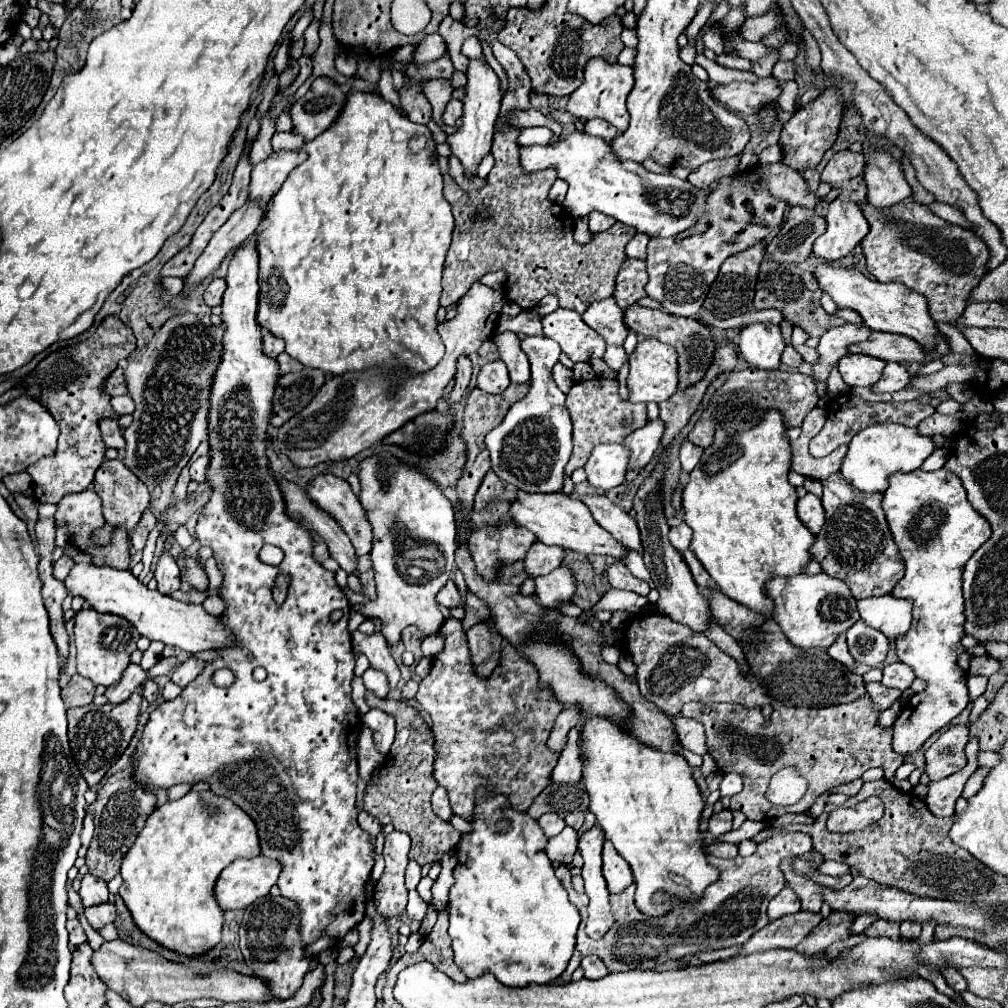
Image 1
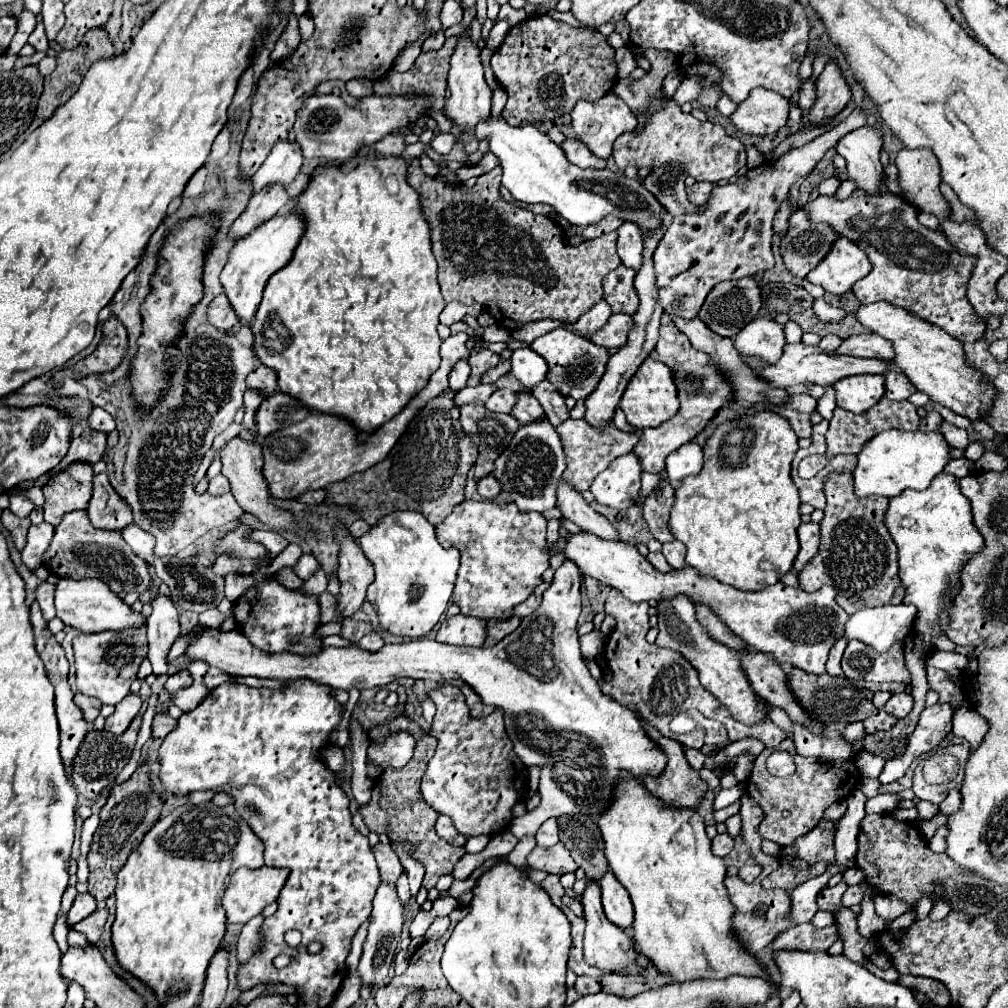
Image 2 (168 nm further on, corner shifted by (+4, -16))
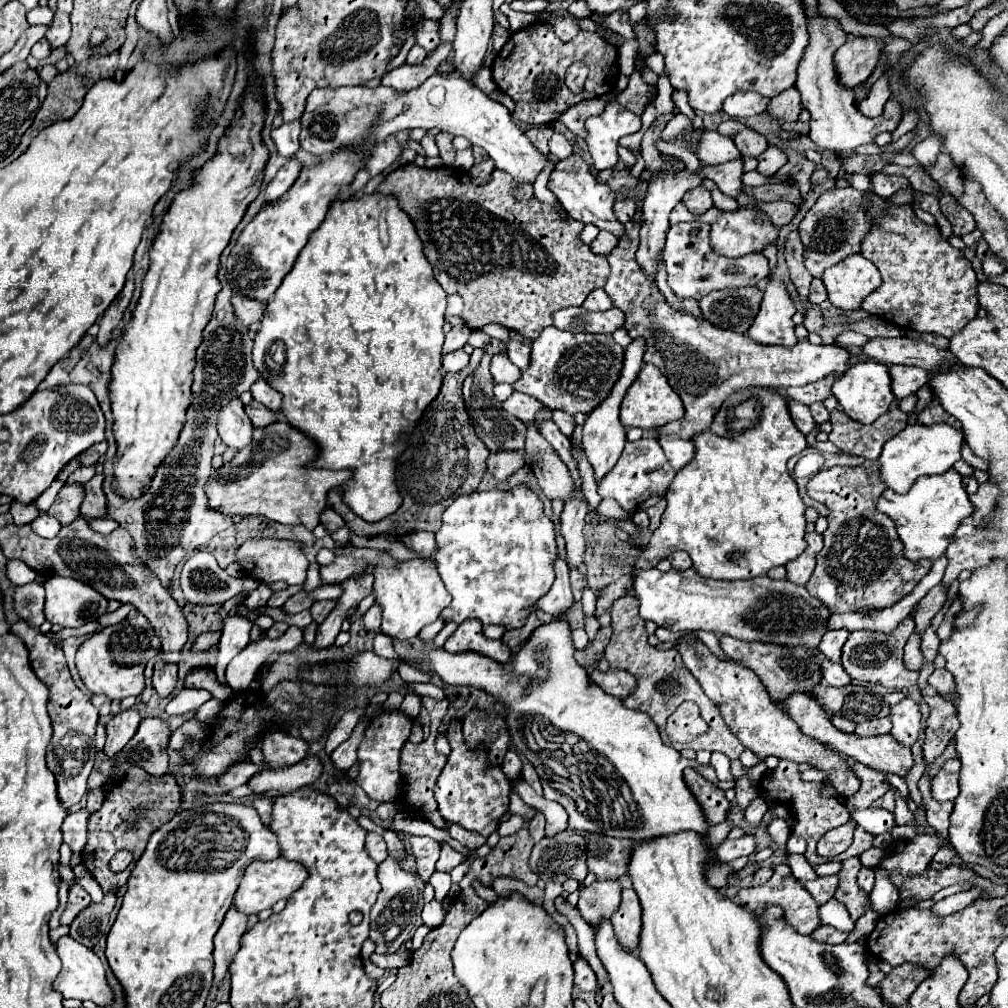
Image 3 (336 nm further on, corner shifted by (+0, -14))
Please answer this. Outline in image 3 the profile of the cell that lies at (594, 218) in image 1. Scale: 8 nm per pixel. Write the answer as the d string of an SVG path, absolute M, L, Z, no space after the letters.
M633 198L617 200L615 206L613 206L613 212L615 212L615 218L619 218L621 224L633 220L633 214L635 214L635 200L633 200Z

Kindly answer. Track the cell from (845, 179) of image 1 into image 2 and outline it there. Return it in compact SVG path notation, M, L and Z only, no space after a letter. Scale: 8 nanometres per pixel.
M841 236L835 242L835 248L831 248L831 252L827 254L827 260L813 268L807 280L835 296L843 296L853 288L857 280L865 278L869 270L871 264L867 254L851 244L851 240Z

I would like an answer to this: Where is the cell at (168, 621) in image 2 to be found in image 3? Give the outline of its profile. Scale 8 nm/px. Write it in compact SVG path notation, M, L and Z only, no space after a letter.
M157 664L157 672L153 672L153 688L159 696L169 696L177 684L177 664Z

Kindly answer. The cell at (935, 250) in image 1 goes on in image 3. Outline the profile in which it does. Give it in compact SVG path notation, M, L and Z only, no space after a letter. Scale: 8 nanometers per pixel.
M865 192L863 198L867 200L869 208L865 210L867 218L871 218L871 230L861 242L861 254L869 258L877 270L883 276L883 282L879 290L873 290L865 300L863 300L863 310L869 314L881 316L889 322L895 322L899 328L909 328L917 332L933 332L945 338L953 338L967 326L977 316L979 302L977 302L977 276L971 268L971 264L963 258L963 252L953 248L945 238L941 238L941 232L937 226L929 226L921 222L913 208L909 204L895 204L891 198L883 198L875 192Z

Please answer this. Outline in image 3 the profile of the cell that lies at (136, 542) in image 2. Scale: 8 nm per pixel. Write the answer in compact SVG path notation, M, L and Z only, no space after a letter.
M87 518L87 520L89 520L93 530L105 535L110 534L119 527L119 523L107 518Z

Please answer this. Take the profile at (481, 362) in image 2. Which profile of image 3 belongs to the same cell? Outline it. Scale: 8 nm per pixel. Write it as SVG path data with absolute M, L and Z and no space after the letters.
M473 350L471 364L467 370L461 370L457 374L445 374L443 386L439 396L425 408L423 416L419 418L415 430L409 436L409 444L405 452L397 460L397 488L403 498L403 504L397 512L391 516L379 520L379 522L363 522L349 506L343 502L343 488L335 488L327 494L327 506L333 508L347 526L359 534L359 536L377 536L381 532L387 532L391 536L403 536L411 530L431 530L437 532L441 526L441 514L451 506L451 502L459 496L471 494L477 490L487 466L489 450L487 446L477 438L469 416L465 412L465 404L461 398L461 386L463 380L479 366L483 358L483 350Z

